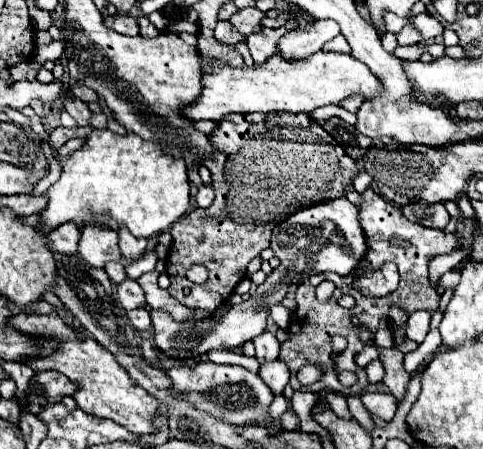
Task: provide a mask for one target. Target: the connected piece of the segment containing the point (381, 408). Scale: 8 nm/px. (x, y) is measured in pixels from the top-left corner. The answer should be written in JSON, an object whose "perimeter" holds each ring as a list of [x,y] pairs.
{"perimeter":[[[366,391],[366,393],[362,395],[362,401],[364,401],[364,407],[366,407],[370,413],[382,417],[384,421],[392,421],[392,417],[394,417],[394,413],[396,413],[396,407],[398,407],[396,397],[390,395],[390,393],[384,395],[384,393],[370,393],[370,391]]]}

